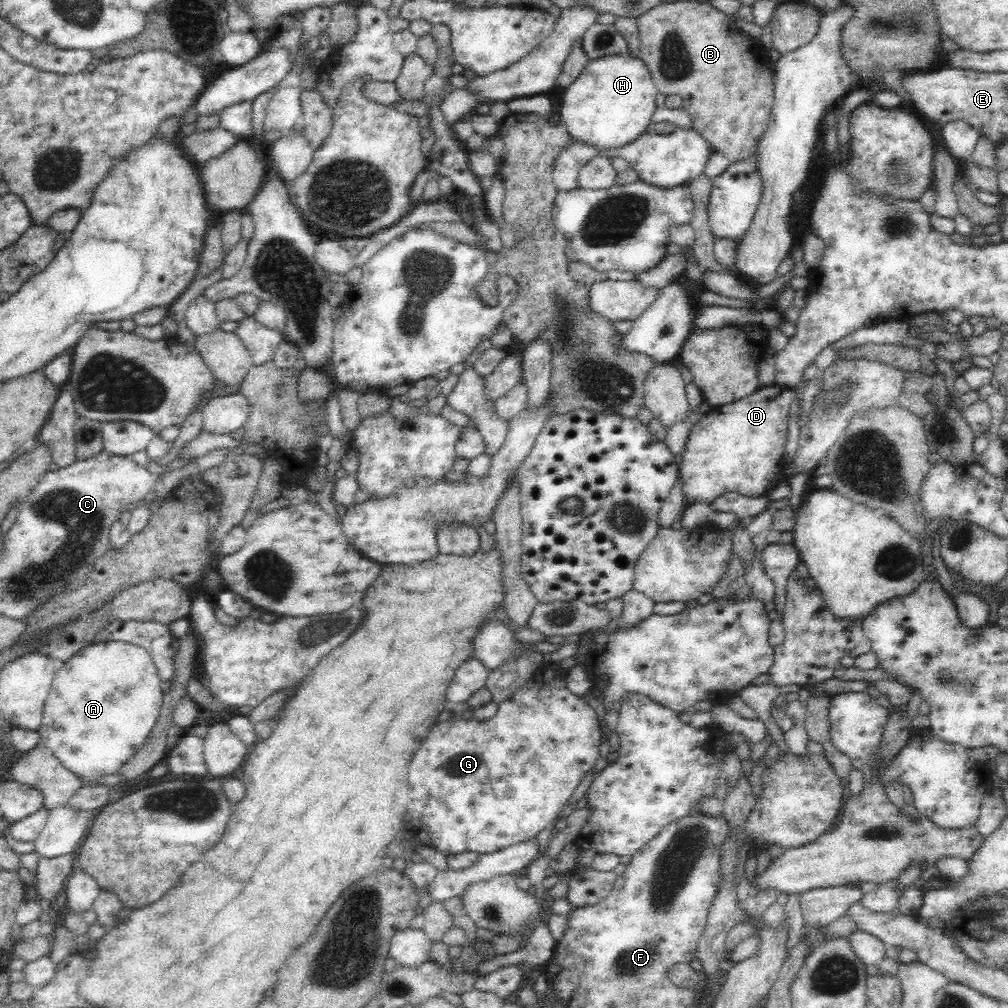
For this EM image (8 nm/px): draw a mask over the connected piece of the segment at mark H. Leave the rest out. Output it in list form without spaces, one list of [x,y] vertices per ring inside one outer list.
[[[630,54],[588,61],[582,74],[565,88],[557,109],[570,140],[592,145],[601,154],[602,151],[626,146],[650,132],[652,115],[657,107],[656,95],[659,93],[650,74],[645,62]]]

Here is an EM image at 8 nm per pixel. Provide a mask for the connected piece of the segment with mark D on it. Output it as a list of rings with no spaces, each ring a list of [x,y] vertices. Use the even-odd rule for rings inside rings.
[[[766,385],[740,400],[712,408],[700,420],[696,420],[696,424],[689,428],[688,440],[681,454],[682,462],[679,464],[686,502],[710,505],[726,492],[738,492],[742,496],[752,497],[767,496],[780,481],[785,481],[782,472],[786,468],[784,453],[793,400],[794,392],[790,388]]]

